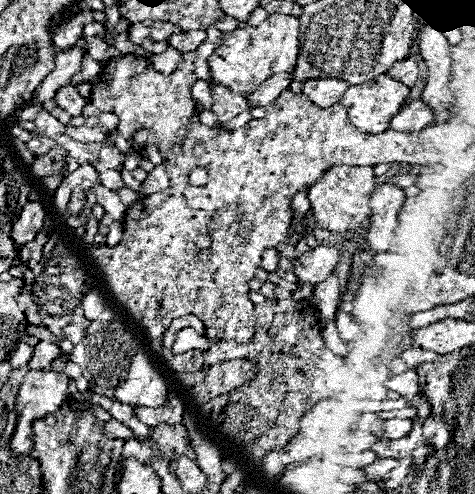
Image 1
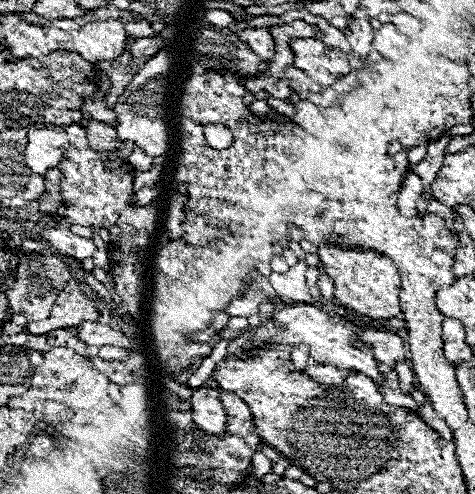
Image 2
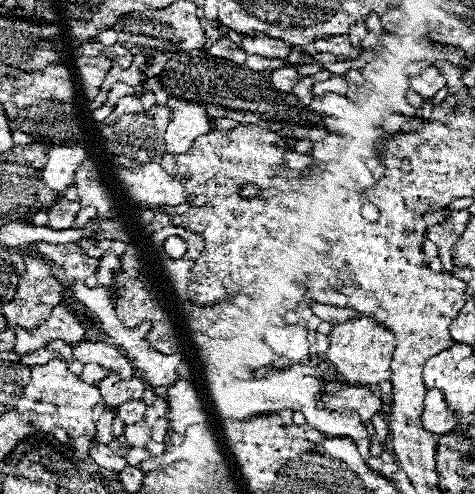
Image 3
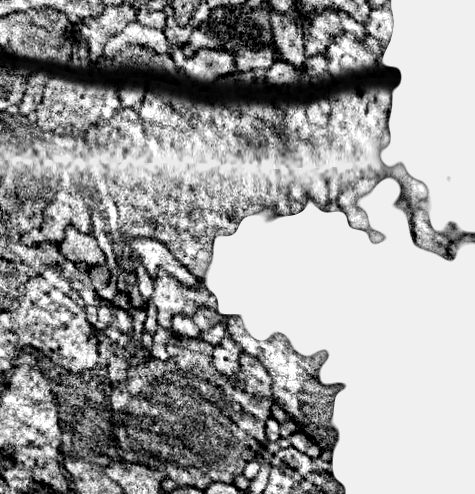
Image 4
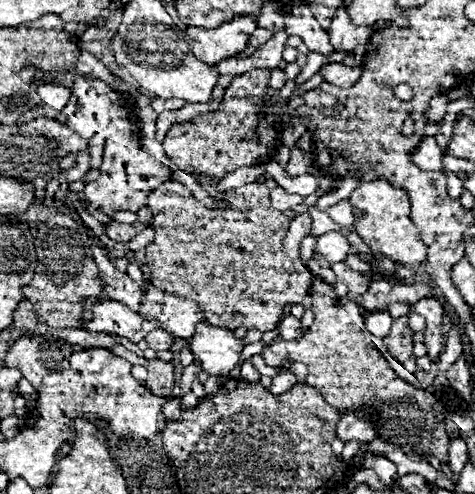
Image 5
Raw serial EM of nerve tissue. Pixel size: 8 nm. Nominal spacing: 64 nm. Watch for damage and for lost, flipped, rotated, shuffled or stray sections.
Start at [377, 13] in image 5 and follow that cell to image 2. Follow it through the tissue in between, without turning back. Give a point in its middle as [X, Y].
[323, 65]

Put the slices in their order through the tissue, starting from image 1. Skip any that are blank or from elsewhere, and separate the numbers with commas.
1, 3, 2, 4, 5

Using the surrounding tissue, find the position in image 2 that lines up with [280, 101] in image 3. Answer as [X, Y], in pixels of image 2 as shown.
[238, 45]

